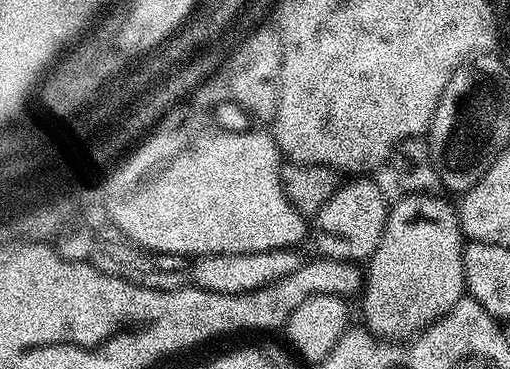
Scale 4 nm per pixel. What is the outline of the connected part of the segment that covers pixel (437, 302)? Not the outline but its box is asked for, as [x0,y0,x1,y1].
[359,193,467,341]

